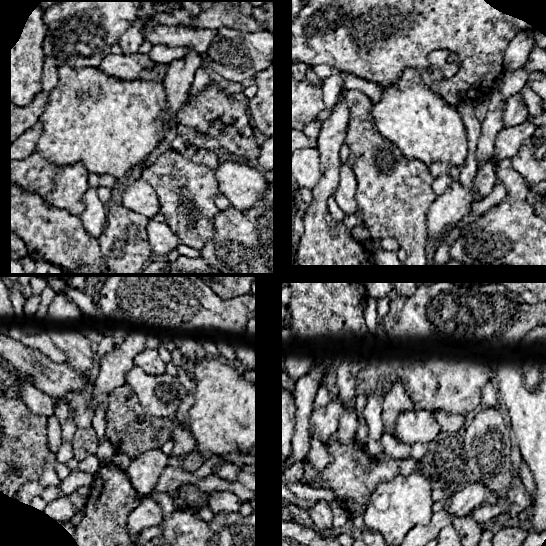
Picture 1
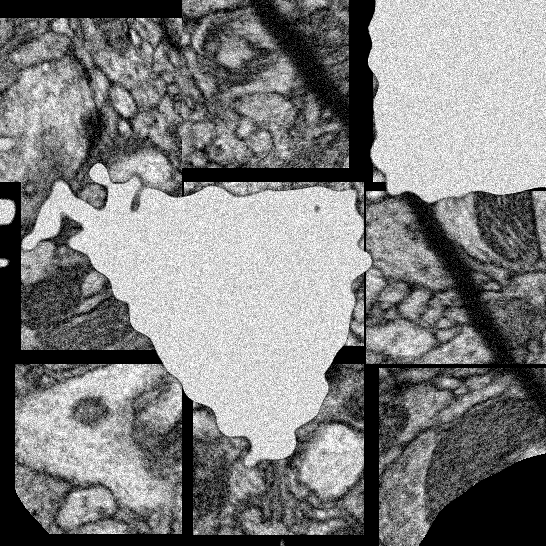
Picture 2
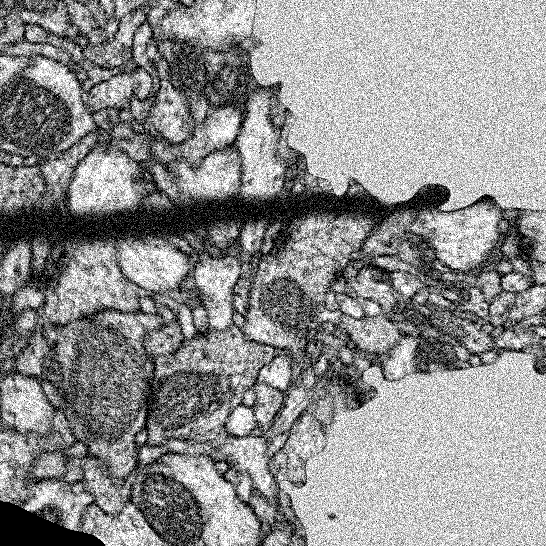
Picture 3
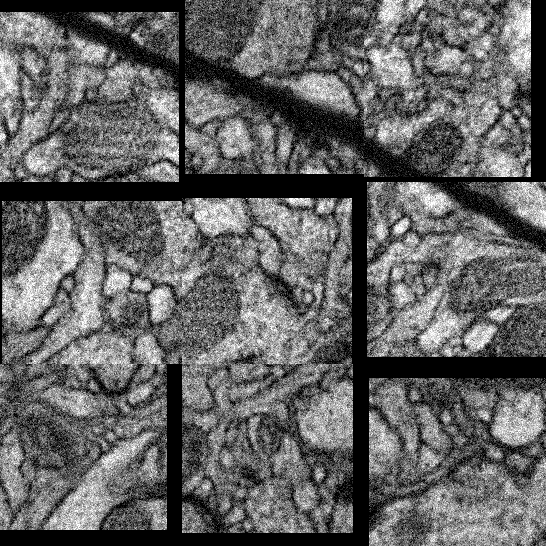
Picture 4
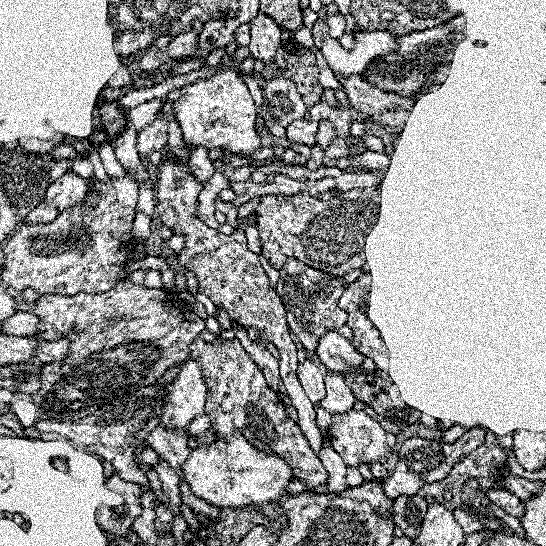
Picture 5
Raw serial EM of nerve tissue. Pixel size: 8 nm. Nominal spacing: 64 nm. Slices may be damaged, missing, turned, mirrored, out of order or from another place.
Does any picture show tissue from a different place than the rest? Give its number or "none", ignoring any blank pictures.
none

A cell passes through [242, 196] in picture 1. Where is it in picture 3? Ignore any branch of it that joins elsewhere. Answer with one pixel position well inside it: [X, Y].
[217, 278]

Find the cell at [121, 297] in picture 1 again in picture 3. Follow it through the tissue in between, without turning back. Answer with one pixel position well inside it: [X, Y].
[285, 300]

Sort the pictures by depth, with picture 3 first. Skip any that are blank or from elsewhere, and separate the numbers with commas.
3, 2, 4, 5, 1

